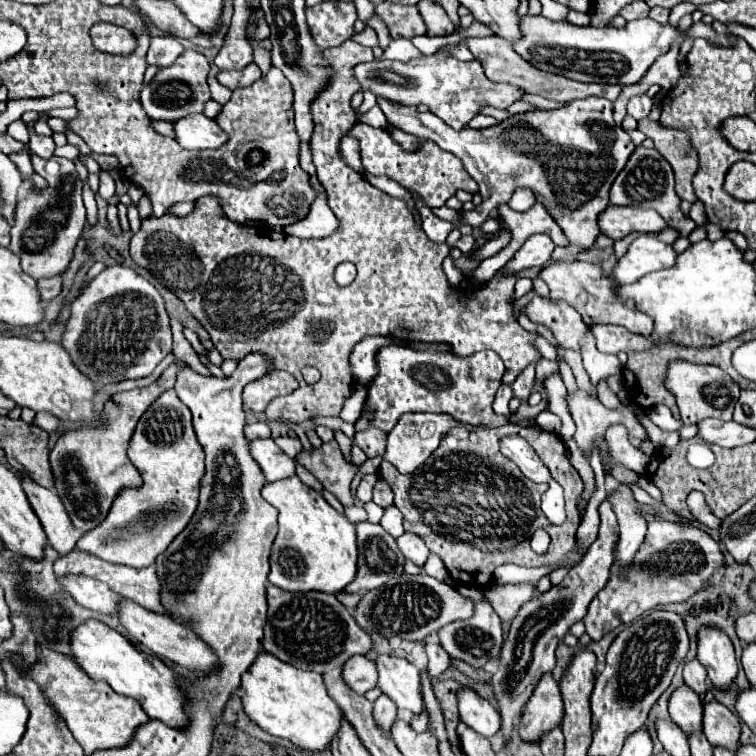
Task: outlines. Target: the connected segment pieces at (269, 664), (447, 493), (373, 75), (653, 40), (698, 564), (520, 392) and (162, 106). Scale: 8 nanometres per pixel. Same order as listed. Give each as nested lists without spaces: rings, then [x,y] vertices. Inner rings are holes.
[[[262,652],[244,672],[242,688],[246,690],[242,704],[250,720],[254,720],[268,734],[290,740],[302,750],[324,752],[340,730],[342,710],[326,692],[318,672],[300,670],[276,656],[270,656],[268,652]]]
[[[506,424],[506,426],[500,426],[500,428],[478,428],[478,430],[454,428],[452,432],[448,432],[442,438],[440,446],[432,452],[432,456],[420,468],[416,468],[416,472],[412,476],[400,474],[396,470],[396,466],[382,460],[380,478],[384,478],[394,490],[394,504],[404,514],[404,528],[408,532],[418,534],[426,542],[430,552],[434,552],[442,558],[450,576],[456,582],[472,584],[472,586],[478,586],[478,588],[488,588],[494,580],[494,568],[498,568],[502,564],[518,564],[518,566],[530,566],[530,568],[540,566],[540,564],[554,564],[554,562],[560,562],[568,554],[568,550],[574,546],[576,528],[578,528],[578,522],[580,522],[578,500],[580,500],[580,494],[584,490],[584,484],[582,484],[580,474],[568,462],[568,458],[564,454],[564,444],[556,434],[550,434],[550,432],[538,434],[532,428],[522,428],[522,426],[516,426],[516,424]],[[506,434],[520,434],[522,438],[526,438],[528,444],[532,444],[534,452],[548,466],[550,476],[564,488],[564,500],[566,500],[566,520],[564,520],[564,524],[560,524],[560,526],[552,524],[544,516],[544,512],[540,510],[540,496],[542,496],[542,492],[548,490],[548,484],[536,484],[536,482],[528,480],[520,472],[520,468],[500,452],[498,442]],[[538,528],[544,528],[552,538],[550,550],[546,552],[546,556],[538,556],[530,548],[530,538]]]
[[[438,50],[432,56],[422,56],[410,62],[398,62],[398,60],[384,60],[384,62],[366,62],[358,64],[354,68],[362,90],[372,90],[376,96],[384,96],[388,100],[394,100],[398,104],[406,106],[418,106],[426,104],[432,114],[442,118],[448,126],[454,130],[466,128],[466,124],[484,108],[494,106],[500,110],[506,110],[514,102],[518,102],[524,96],[522,88],[516,88],[514,84],[498,84],[486,78],[480,62],[460,62],[454,56],[450,56],[444,50]]]
[[[524,16],[522,22],[520,22],[520,28],[522,28],[522,38],[514,44],[514,50],[522,58],[526,58],[532,66],[536,66],[538,70],[568,76],[568,78],[578,80],[578,82],[600,82],[600,84],[620,84],[620,86],[636,84],[646,74],[646,70],[654,64],[654,60],[660,54],[666,54],[680,36],[692,38],[692,40],[704,38],[704,40],[708,40],[708,44],[722,46],[722,48],[728,48],[728,46],[734,44],[732,36],[718,34],[710,24],[704,24],[704,22],[694,22],[690,26],[690,30],[680,32],[676,26],[658,24],[652,18],[642,18],[642,20],[628,22],[624,28],[610,28],[610,26],[608,28],[592,28],[592,26],[584,28],[584,26],[572,26],[570,22],[552,22],[544,16]]]
[[[656,518],[648,524],[646,540],[636,554],[636,562],[630,568],[628,576],[620,580],[618,576],[618,562],[612,566],[612,576],[604,590],[592,600],[588,606],[588,614],[584,616],[586,634],[592,640],[600,640],[610,630],[618,628],[620,624],[630,624],[650,608],[670,602],[684,602],[692,594],[704,588],[708,578],[724,566],[724,556],[720,546],[700,528],[672,524],[662,518]]]
[[[528,366],[528,368],[524,368],[524,372],[520,372],[520,376],[512,382],[514,396],[520,398],[522,402],[526,402],[528,396],[530,396],[530,388],[532,388],[532,384],[534,384],[534,376],[536,376],[534,368],[536,368],[536,366]]]
[[[186,50],[178,56],[172,68],[162,68],[142,90],[142,106],[152,120],[176,122],[188,114],[202,114],[204,104],[210,100],[210,90],[206,84],[210,64],[206,56],[198,50]]]

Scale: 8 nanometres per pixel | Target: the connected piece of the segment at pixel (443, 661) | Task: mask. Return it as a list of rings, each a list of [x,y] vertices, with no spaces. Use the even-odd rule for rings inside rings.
[[[426,644],[426,654],[428,654],[428,676],[438,678],[450,666],[450,656],[440,644]]]

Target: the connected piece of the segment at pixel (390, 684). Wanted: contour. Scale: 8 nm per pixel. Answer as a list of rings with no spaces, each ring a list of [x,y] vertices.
[[[378,656],[378,688],[390,696],[398,708],[410,710],[412,714],[424,712],[420,670],[404,658]]]

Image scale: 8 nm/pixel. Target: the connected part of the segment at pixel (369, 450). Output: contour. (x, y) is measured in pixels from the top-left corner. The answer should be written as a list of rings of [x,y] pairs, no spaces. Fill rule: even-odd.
[[[370,428],[360,432],[360,437],[354,437],[354,444],[364,450],[368,458],[382,456],[386,452],[387,433],[378,428]]]

